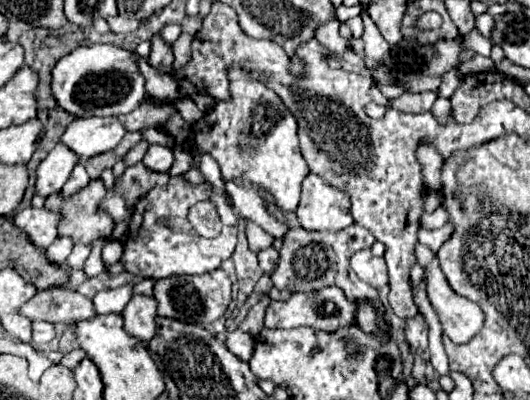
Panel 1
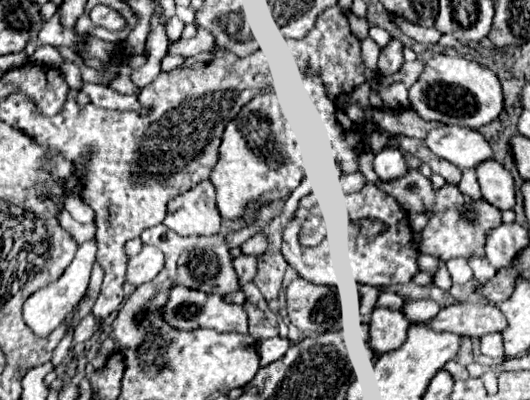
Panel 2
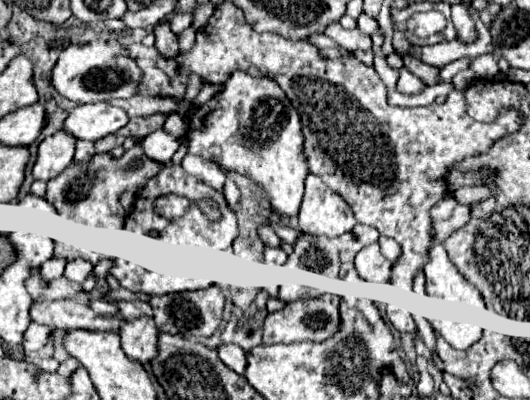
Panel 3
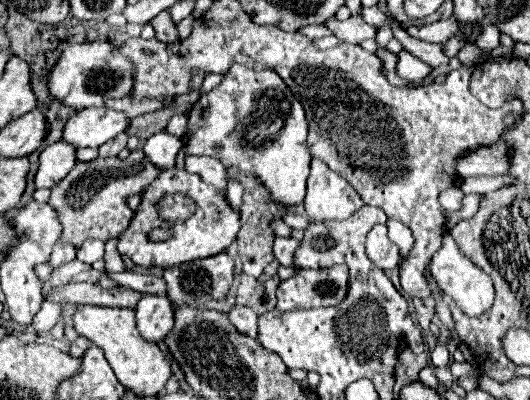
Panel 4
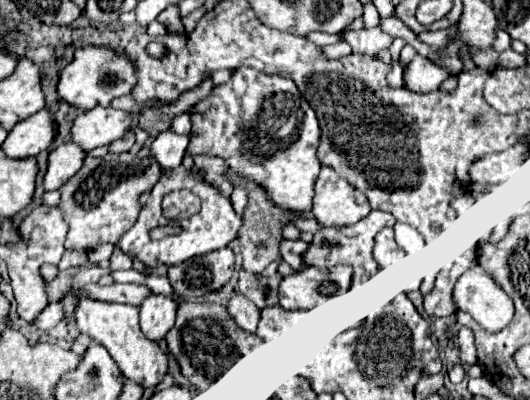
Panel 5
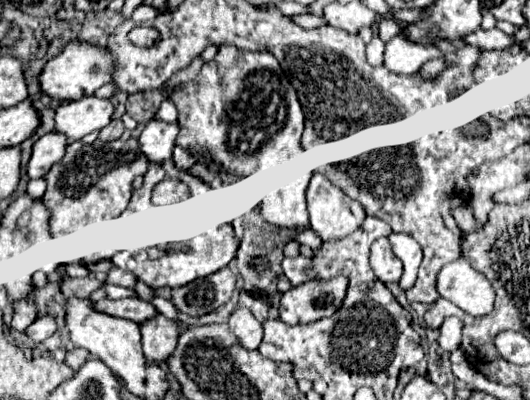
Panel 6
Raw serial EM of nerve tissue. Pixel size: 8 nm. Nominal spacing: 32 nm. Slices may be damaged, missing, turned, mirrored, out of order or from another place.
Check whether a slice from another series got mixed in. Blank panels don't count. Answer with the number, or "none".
none

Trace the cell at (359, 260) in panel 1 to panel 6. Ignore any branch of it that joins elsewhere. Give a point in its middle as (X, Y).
(384, 262)

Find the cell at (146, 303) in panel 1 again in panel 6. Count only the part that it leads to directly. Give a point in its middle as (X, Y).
(161, 336)

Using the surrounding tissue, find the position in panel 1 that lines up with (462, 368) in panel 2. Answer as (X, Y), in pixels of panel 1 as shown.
(66, 356)

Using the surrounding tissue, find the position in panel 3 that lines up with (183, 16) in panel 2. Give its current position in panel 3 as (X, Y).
(356, 7)

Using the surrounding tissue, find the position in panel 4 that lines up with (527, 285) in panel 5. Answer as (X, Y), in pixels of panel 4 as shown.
(505, 263)

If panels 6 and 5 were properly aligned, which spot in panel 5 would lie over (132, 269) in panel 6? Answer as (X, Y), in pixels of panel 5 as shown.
(133, 252)

